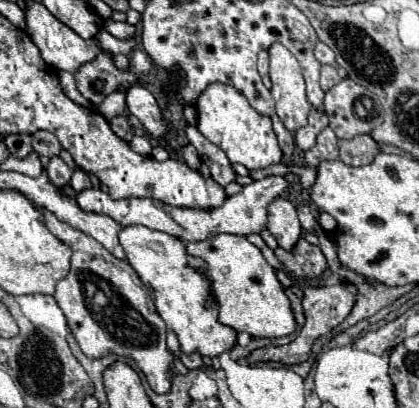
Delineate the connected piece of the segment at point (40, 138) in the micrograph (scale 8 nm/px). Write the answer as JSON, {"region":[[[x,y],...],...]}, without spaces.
{"region":[[[44,130],[32,134],[32,146],[40,156],[46,156],[46,158],[54,158],[62,150],[58,138],[52,132],[44,132]]]}

